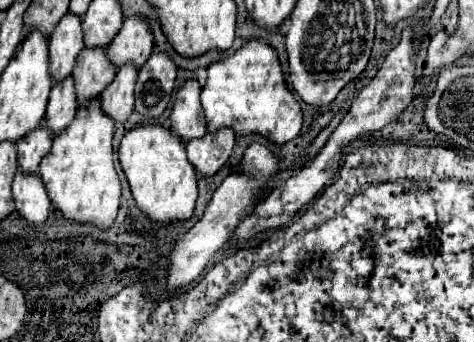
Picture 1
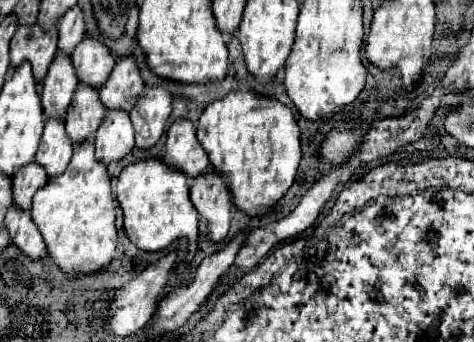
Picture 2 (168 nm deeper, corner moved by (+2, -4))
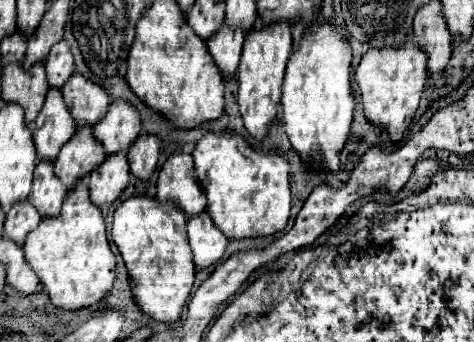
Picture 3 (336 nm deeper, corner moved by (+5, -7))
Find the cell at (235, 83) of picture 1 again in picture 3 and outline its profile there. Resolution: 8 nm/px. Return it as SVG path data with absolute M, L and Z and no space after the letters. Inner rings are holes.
M233 128L207 132L193 152L197 178L207 194L207 212L229 238L267 236L283 230L291 210L289 160L281 150L255 150Z

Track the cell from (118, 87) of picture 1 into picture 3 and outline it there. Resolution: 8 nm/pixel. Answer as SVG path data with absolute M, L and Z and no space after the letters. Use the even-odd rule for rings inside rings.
M125 152L107 154L105 162L99 164L99 168L95 168L89 174L91 200L101 208L103 204L117 200L127 182L129 182L129 162Z

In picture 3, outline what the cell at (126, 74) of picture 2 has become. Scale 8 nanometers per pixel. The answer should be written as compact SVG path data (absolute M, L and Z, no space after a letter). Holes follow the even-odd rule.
M117 98L109 104L105 116L93 126L95 138L103 142L105 152L125 152L129 144L141 134L141 120L137 108L123 100Z

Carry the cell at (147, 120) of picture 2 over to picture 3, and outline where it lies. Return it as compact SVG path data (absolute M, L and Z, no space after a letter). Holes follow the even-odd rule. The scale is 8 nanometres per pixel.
M155 134L137 136L127 150L127 158L131 172L141 180L149 180L159 158L159 138Z

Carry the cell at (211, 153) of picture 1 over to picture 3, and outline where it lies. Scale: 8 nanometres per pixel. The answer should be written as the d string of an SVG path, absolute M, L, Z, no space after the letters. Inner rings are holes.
M203 210L203 214L195 216L195 220L187 220L187 232L189 232L189 244L193 250L193 260L199 268L211 266L221 260L225 248L227 248L227 236L215 228L211 216Z

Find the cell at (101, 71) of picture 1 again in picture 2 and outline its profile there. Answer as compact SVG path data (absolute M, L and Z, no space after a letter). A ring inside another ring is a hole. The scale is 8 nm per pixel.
M80 83L74 93L74 105L70 105L70 113L66 115L66 135L72 145L78 147L84 141L92 141L104 115L106 107L98 101L98 91Z

